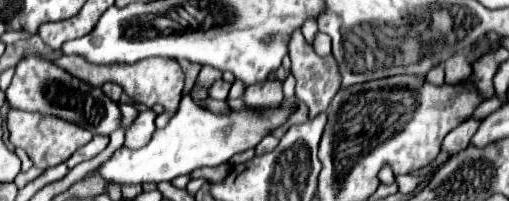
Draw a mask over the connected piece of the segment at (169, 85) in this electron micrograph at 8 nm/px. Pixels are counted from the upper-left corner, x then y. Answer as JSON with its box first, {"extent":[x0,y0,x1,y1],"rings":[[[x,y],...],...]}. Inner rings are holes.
{"extent":[53,56,185,112],"rings":[[[59,56],[53,62],[59,68],[63,68],[65,72],[69,72],[71,76],[75,74],[79,80],[83,80],[95,88],[105,84],[105,82],[117,82],[131,96],[133,102],[145,104],[147,108],[161,104],[165,110],[175,112],[179,106],[179,100],[181,100],[183,84],[185,84],[185,76],[183,76],[181,66],[177,64],[177,60],[171,60],[171,58],[145,58],[145,60],[139,60],[135,64],[111,64],[111,66],[95,66],[95,64],[85,62],[79,56]]]}

